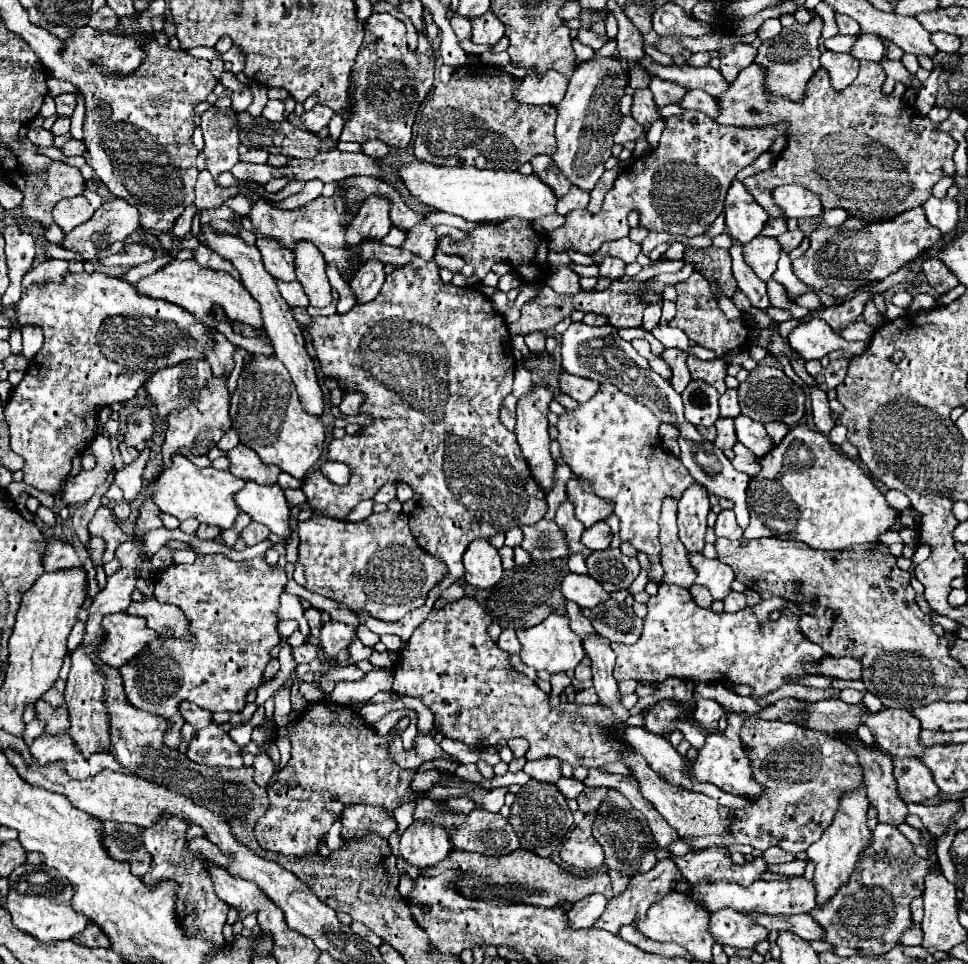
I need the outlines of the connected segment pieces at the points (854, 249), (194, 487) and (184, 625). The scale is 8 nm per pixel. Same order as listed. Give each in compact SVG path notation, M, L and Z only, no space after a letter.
M915 207L897 215L891 221L867 225L861 219L849 217L841 227L827 227L821 223L811 233L811 247L793 261L793 273L799 281L819 289L837 299L847 297L849 293L865 287L867 283L881 281L895 273L903 263L915 259L919 253L927 251L941 241L939 229L927 225L923 217L923 207Z
M175 455L173 465L159 475L155 485L151 485L149 495L163 513L169 513L177 517L179 521L193 517L205 525L215 525L219 529L231 529L235 525L235 519L241 515L239 507L235 505L235 493L243 489L243 485L245 481L237 479L231 471L219 471L215 467L199 469L187 457Z
M147 599L145 603L131 603L127 613L145 617L149 627L163 637L175 637L177 641L191 641L189 621L183 611L175 605L159 603L157 599Z

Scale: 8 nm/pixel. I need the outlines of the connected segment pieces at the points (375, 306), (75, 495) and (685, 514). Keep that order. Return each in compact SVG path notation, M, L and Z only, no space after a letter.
M421 257L387 275L381 293L373 301L355 305L345 315L335 313L331 317L311 317L305 331L317 351L321 373L327 379L335 379L343 393L365 395L361 413L367 413L373 419L373 423L361 427L357 435L345 435L343 439L333 439L329 443L327 461L345 463L351 471L351 479L347 485L339 487L319 469L313 471L301 487L307 495L307 505L323 517L345 521L353 507L365 499L373 499L381 485L405 481L421 495L415 511L411 513L411 533L427 553L447 565L447 577L431 589L425 605L413 609L401 621L387 623L367 615L363 609L357 611L359 621L373 633L393 633L407 641L427 619L441 593L463 577L463 553L471 541L479 537L489 539L499 531L507 533L519 525L535 525L547 511L545 497L531 477L515 441L515 433L499 419L501 403L511 393L515 375L511 333L503 315L493 309L489 297L475 287L457 287L453 283L445 285L439 277L439 267Z
M97 435L95 441L91 443L91 449L97 457L97 465L89 471L79 473L77 477L69 479L65 483L65 489L61 493L63 503L83 503L89 501L95 493L95 489L99 485L103 485L103 481L107 481L107 477L111 477L115 473L115 465L113 465L113 453L109 447L109 439L103 435Z
M699 483L691 485L691 489L685 489L683 497L679 499L679 539L689 553L703 551L709 509L709 493Z

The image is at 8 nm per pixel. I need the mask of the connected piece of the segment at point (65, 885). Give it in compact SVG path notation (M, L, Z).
M25 863L9 875L9 895L5 907L9 909L15 927L43 943L51 943L53 939L73 939L89 925L87 917L79 915L73 909L71 897L73 885L69 881L63 881L55 869L47 869L47 865Z

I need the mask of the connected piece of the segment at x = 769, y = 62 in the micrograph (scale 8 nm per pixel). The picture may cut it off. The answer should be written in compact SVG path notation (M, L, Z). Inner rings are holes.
M813 13L809 23L795 21L791 29L783 27L783 31L777 37L771 37L761 43L755 63L767 67L767 89L771 93L771 99L777 95L783 95L783 97L789 97L791 101L799 101L803 97L807 81L821 67L819 65L821 51L817 45L821 29L823 29L823 19L817 13Z

